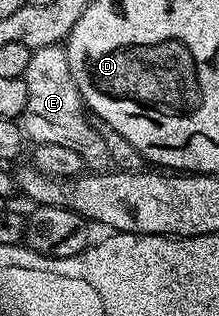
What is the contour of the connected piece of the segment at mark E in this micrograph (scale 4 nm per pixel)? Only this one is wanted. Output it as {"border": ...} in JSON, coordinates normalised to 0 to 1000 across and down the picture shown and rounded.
{"border":[[[247,136],[155,152],[105,253],[114,282],[132,282],[132,320],[114,320],[96,367],[110,430],[137,449],[146,440],[160,453],[219,453],[233,465],[292,465],[297,475],[329,478],[397,525],[384,532],[420,544],[493,538],[511,525],[507,465],[489,456],[484,434],[447,415],[457,405],[406,373],[406,354],[352,282],[352,256],[333,256],[333,231],[315,231],[301,146]]]}

